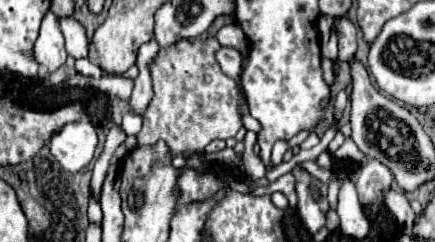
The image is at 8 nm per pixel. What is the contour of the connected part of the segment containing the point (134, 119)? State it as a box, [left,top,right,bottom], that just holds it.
[122,112,142,136]

